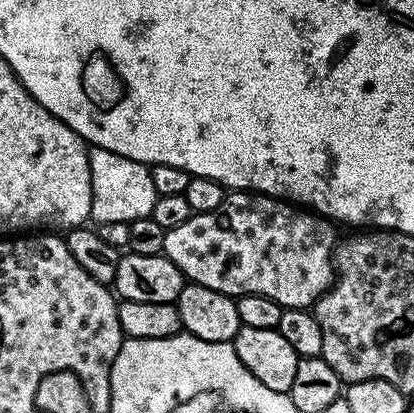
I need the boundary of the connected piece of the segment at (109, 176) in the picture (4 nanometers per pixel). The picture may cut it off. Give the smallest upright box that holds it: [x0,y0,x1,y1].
[88,147,159,224]

